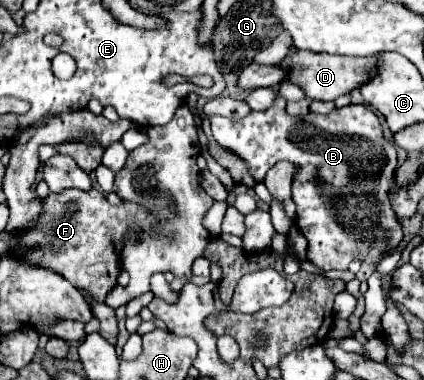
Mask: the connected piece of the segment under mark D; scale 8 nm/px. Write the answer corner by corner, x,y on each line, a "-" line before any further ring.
290,51
290,57
280,65
298,65
298,73
290,73
290,81
306,91
306,97
320,101
336,101
340,95
362,87
378,73
378,57
330,57
324,53
298,53

